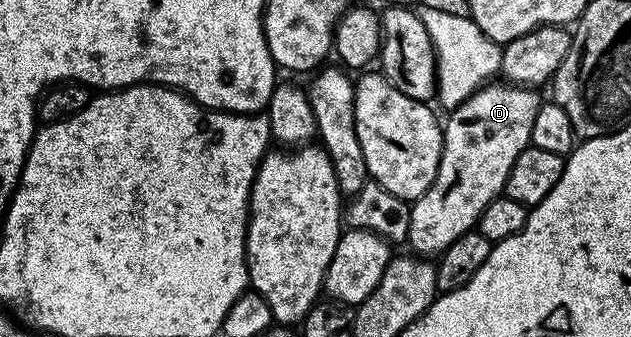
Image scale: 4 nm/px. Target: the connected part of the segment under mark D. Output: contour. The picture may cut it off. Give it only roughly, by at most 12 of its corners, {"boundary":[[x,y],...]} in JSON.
{"boundary":[[489,83],[443,122],[407,244],[473,232],[531,146],[542,98]]}

